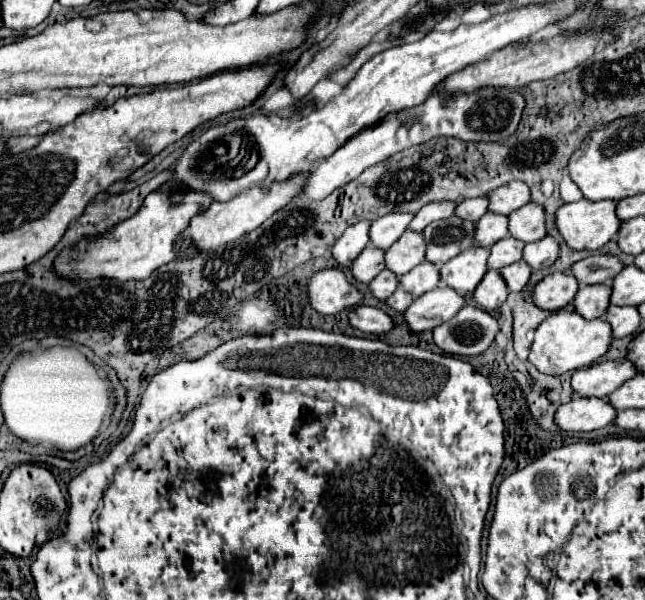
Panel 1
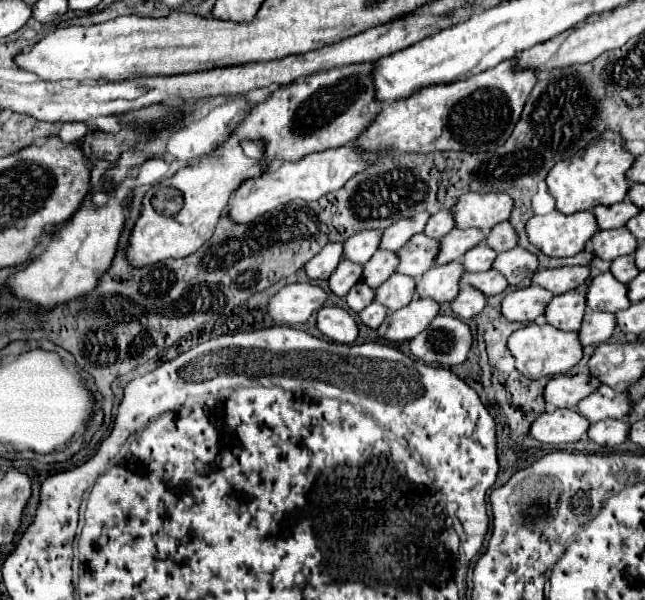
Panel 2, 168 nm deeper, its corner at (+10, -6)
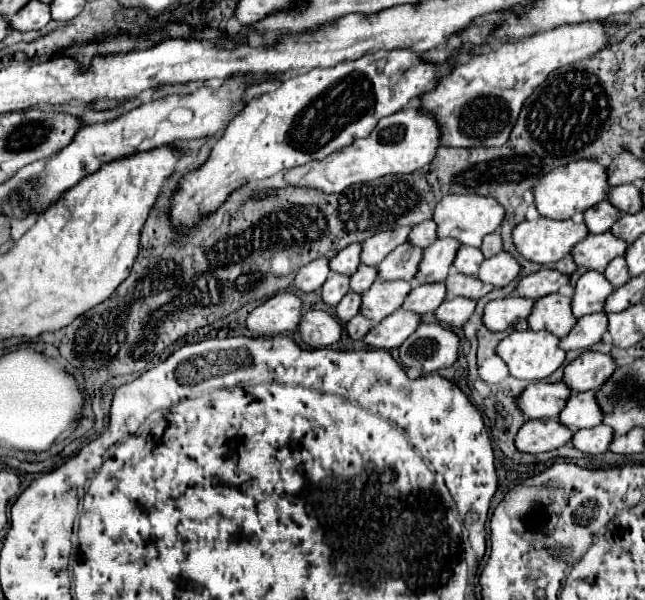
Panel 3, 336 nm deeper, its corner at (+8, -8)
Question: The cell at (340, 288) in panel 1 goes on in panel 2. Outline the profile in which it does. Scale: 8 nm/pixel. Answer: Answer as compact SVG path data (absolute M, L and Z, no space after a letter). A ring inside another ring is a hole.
M292 283L284 285L268 303L266 313L276 323L300 325L316 313L326 301L326 293L312 283Z

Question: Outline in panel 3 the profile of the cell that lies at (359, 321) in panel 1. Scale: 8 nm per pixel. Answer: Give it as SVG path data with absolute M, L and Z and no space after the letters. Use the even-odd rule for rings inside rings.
M308 311L298 327L310 347L330 347L342 337L342 323L328 311Z

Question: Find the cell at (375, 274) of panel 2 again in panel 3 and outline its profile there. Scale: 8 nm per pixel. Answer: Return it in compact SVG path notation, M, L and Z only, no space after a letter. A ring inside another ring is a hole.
M360 265L358 271L352 275L350 279L350 289L354 289L356 293L364 293L366 289L370 289L370 285L378 279L378 269L372 265Z

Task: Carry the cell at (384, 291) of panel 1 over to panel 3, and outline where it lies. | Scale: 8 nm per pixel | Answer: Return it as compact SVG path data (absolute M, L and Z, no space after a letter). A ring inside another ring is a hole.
M350 291L350 293L346 293L344 299L338 303L336 315L338 315L338 319L340 319L342 323L346 323L346 321L350 321L354 315L360 313L360 307L362 307L362 295Z

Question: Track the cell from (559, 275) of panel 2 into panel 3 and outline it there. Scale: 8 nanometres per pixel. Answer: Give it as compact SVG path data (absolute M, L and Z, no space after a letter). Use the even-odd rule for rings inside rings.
M540 269L528 277L522 277L518 283L518 295L522 297L530 297L530 299L538 299L550 293L556 293L562 285L568 285L570 277L554 271L554 269Z

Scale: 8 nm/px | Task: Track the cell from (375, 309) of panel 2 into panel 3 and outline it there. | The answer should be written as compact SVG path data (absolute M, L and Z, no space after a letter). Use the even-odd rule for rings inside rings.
M356 315L356 317L350 319L348 325L346 325L348 335L350 335L352 339L364 339L366 333L370 331L370 327L372 327L370 319L368 319L368 317L362 317L362 315Z

